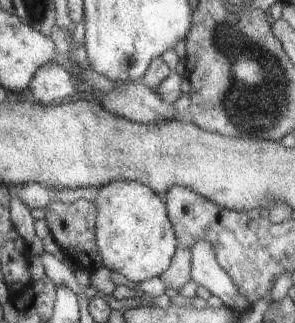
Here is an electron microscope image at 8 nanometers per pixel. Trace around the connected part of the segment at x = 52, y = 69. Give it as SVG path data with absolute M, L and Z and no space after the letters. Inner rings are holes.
M46 62L29 80L28 92L43 105L58 103L66 96L77 96L74 77L60 64Z

